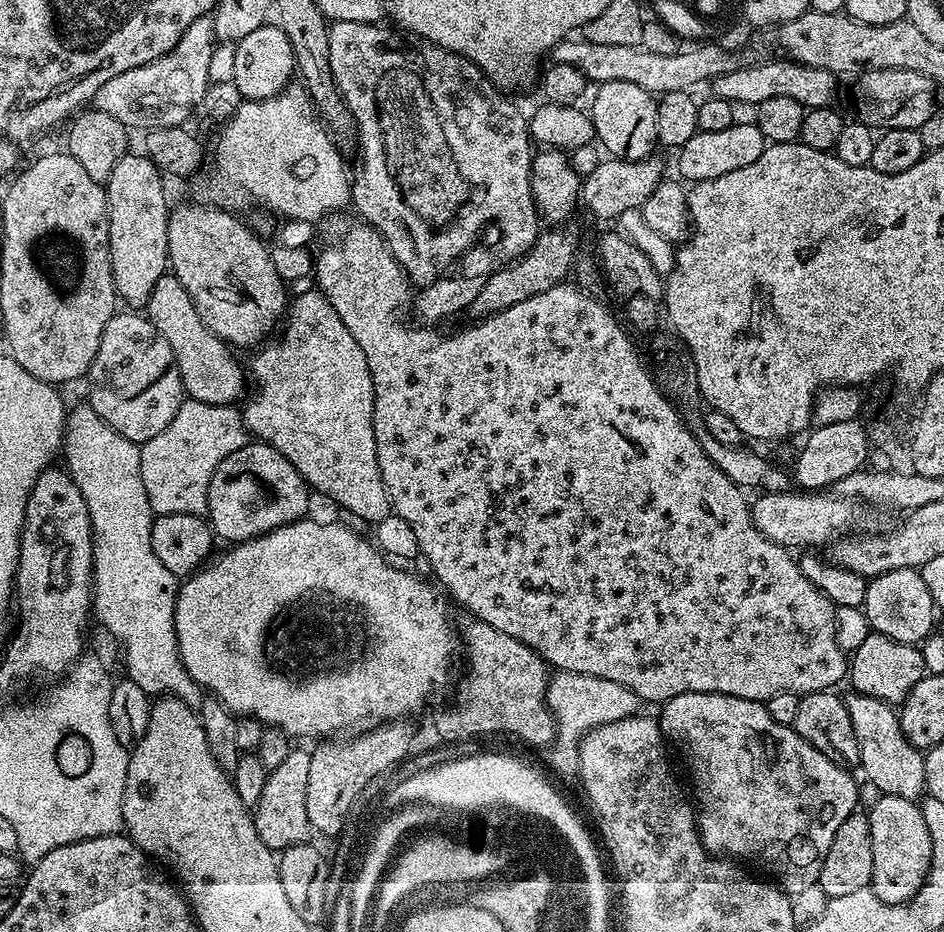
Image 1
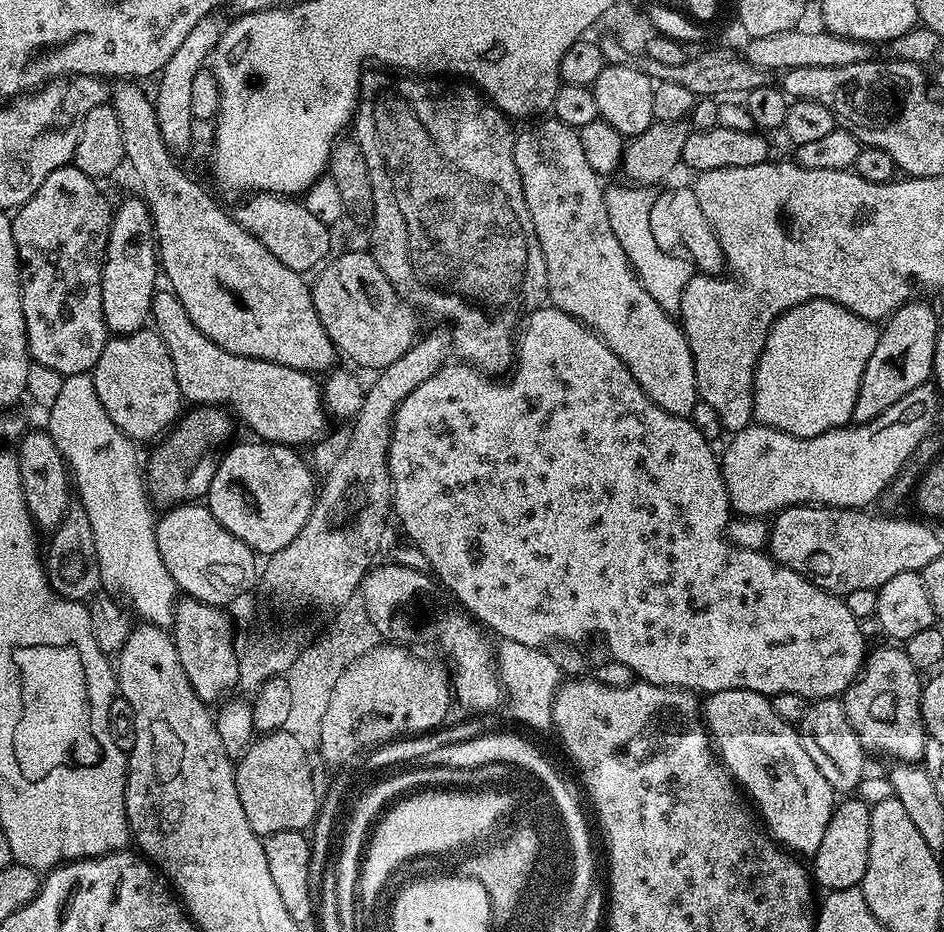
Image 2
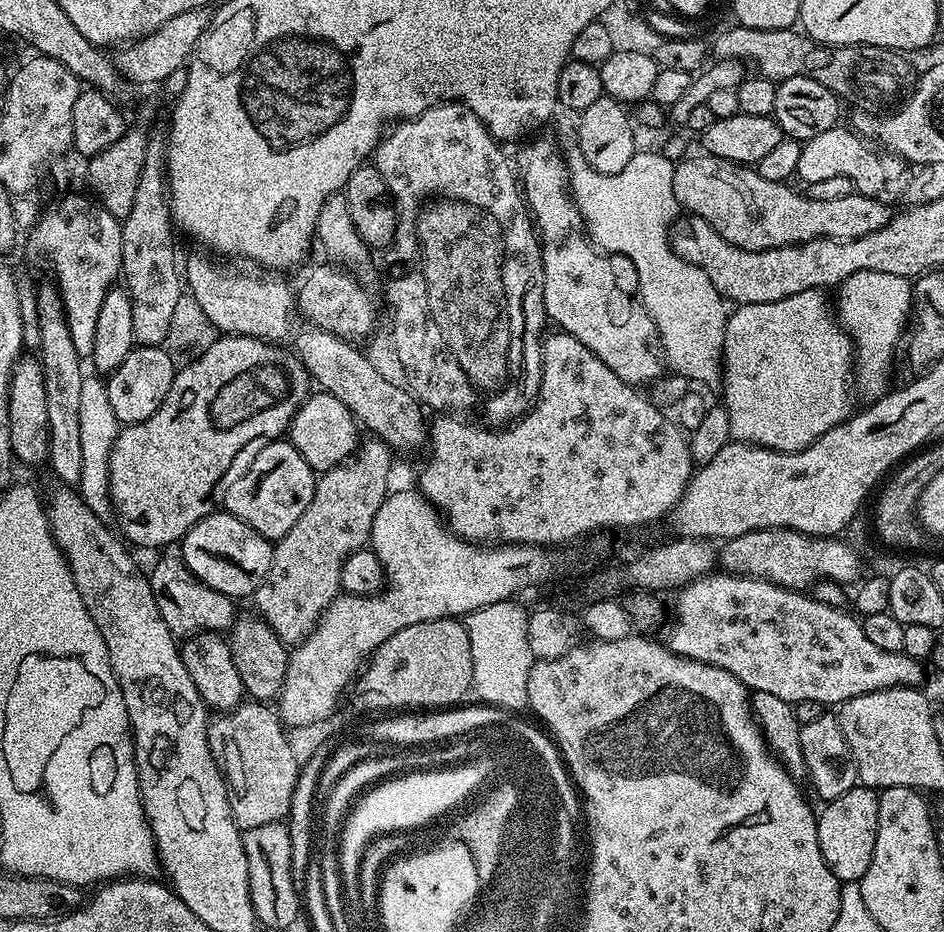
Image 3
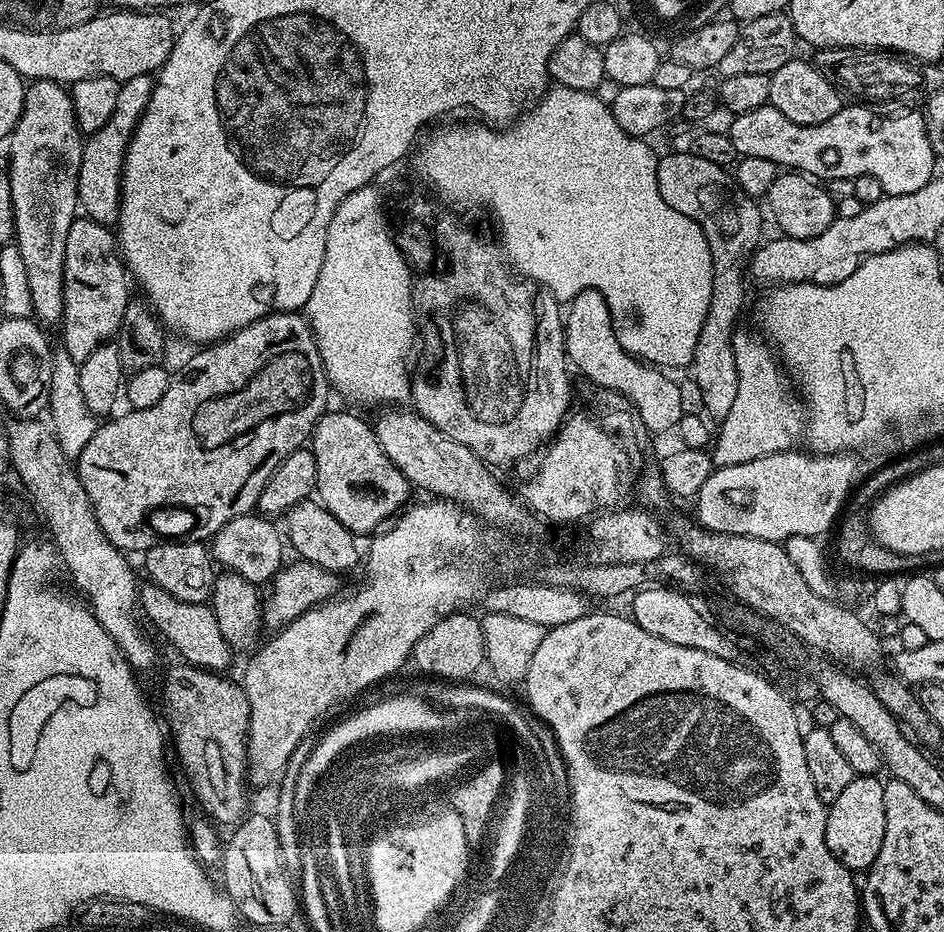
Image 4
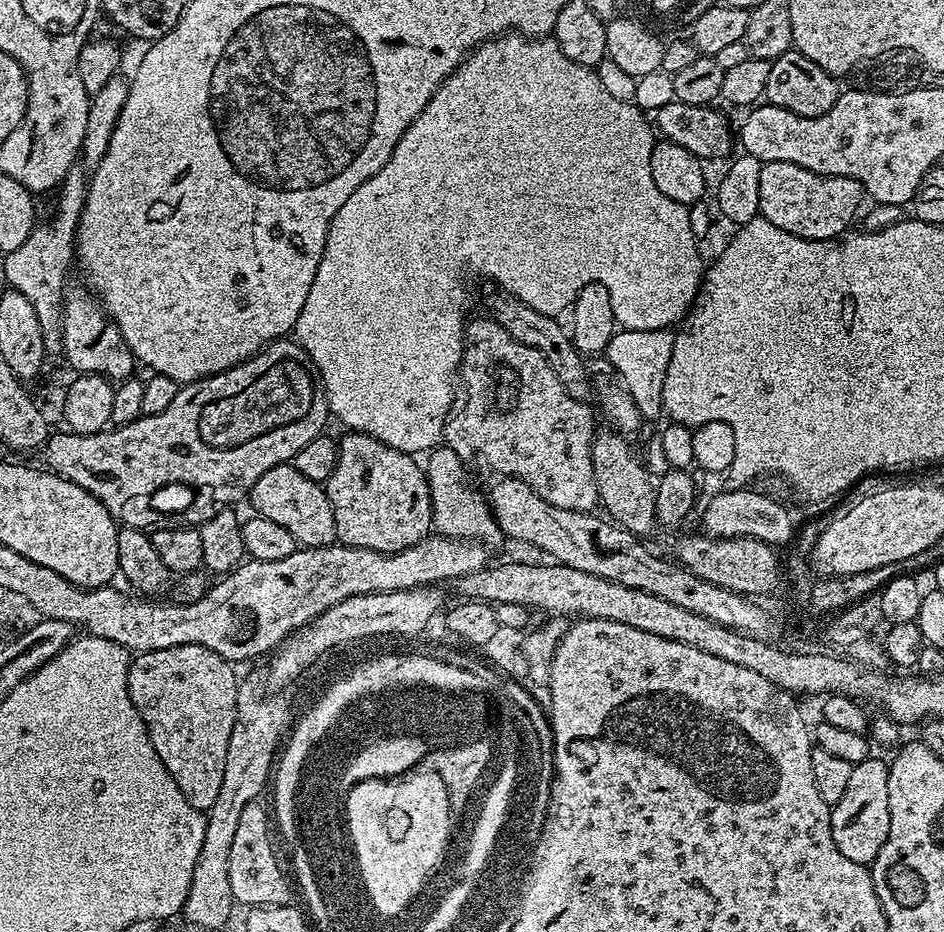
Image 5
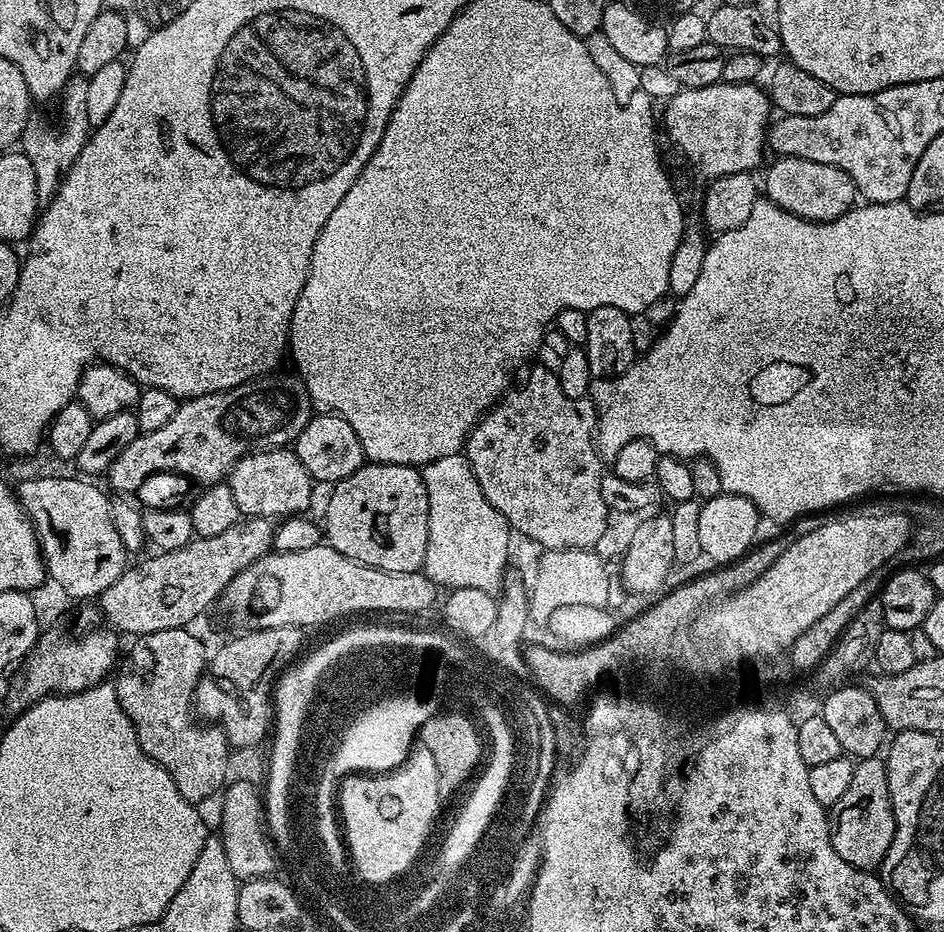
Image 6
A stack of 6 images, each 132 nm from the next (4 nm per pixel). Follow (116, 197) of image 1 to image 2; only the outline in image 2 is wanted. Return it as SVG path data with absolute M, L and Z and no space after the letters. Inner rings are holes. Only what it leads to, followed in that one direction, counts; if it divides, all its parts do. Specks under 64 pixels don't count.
M135 199L115 205L108 251L104 254L104 270L100 273L104 322L112 330L143 329L149 323L152 297L158 291L158 245L153 236L152 216L143 199Z

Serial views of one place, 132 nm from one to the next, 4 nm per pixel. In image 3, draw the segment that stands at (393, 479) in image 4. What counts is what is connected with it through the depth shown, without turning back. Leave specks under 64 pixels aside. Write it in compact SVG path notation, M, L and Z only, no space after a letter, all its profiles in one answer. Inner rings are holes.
M316 390L305 400L304 405L296 411L292 425L288 427L287 439L306 458L306 462L317 474L329 472L337 468L355 453L361 443L362 436L356 433L358 421L338 398L323 390Z

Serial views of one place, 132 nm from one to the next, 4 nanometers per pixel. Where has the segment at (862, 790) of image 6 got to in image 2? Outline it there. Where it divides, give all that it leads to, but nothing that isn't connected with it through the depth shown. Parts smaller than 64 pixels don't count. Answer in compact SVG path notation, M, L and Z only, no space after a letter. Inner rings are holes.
M844 798L835 805L832 817L826 826L826 834L822 834L822 843L810 858L810 875L817 885L824 890L846 890L858 888L864 880L866 866L870 858L870 814L869 801Z

